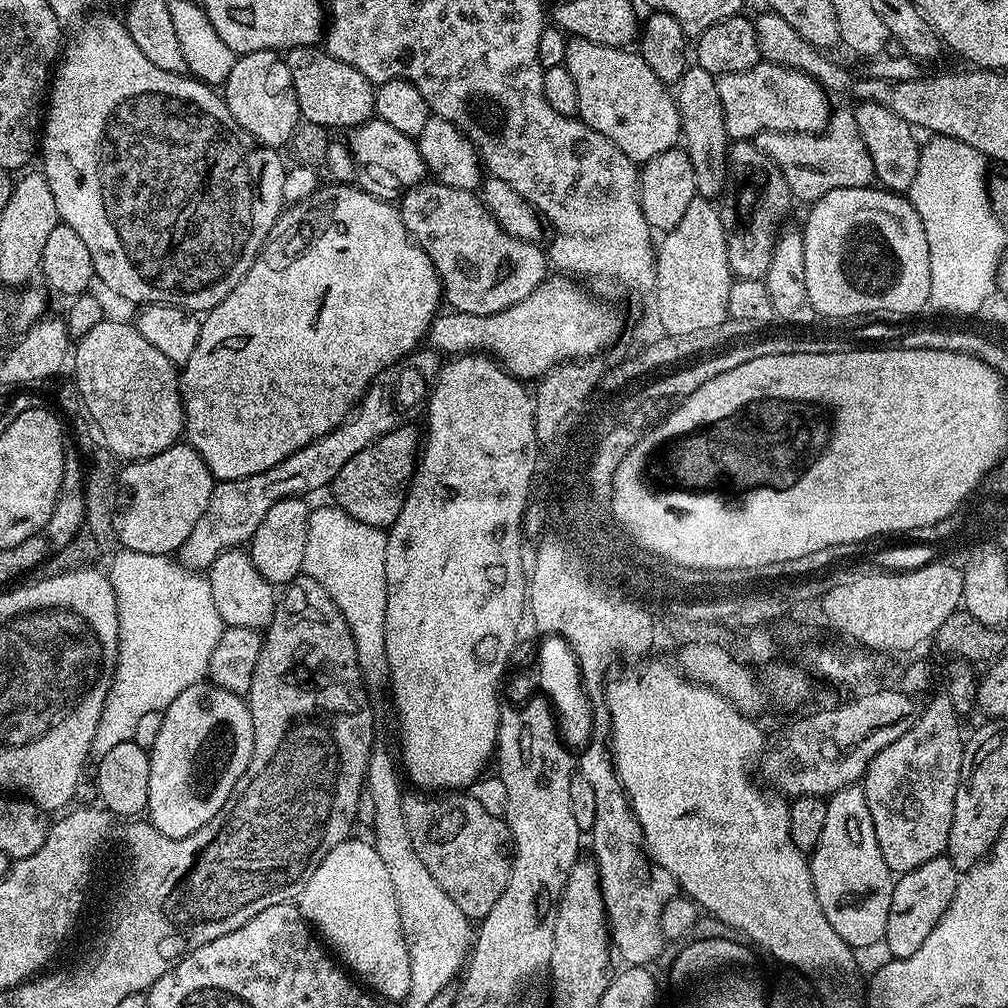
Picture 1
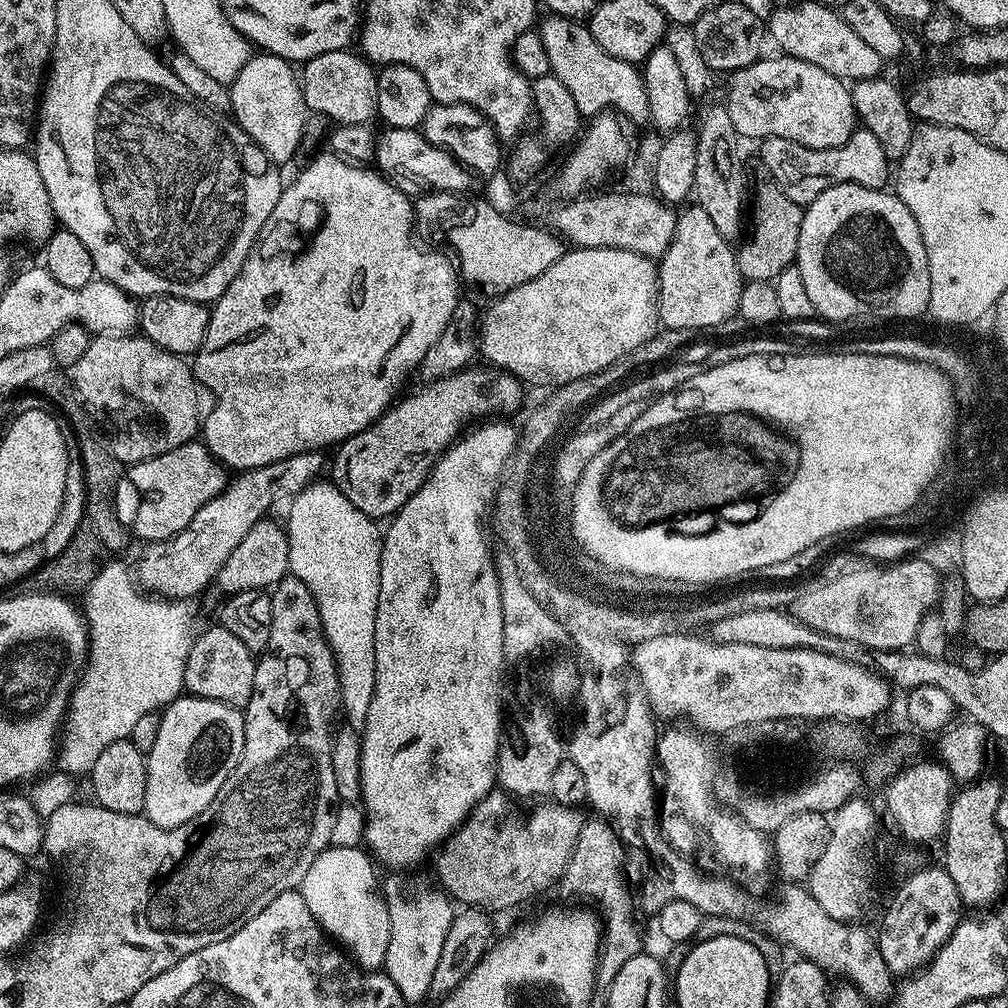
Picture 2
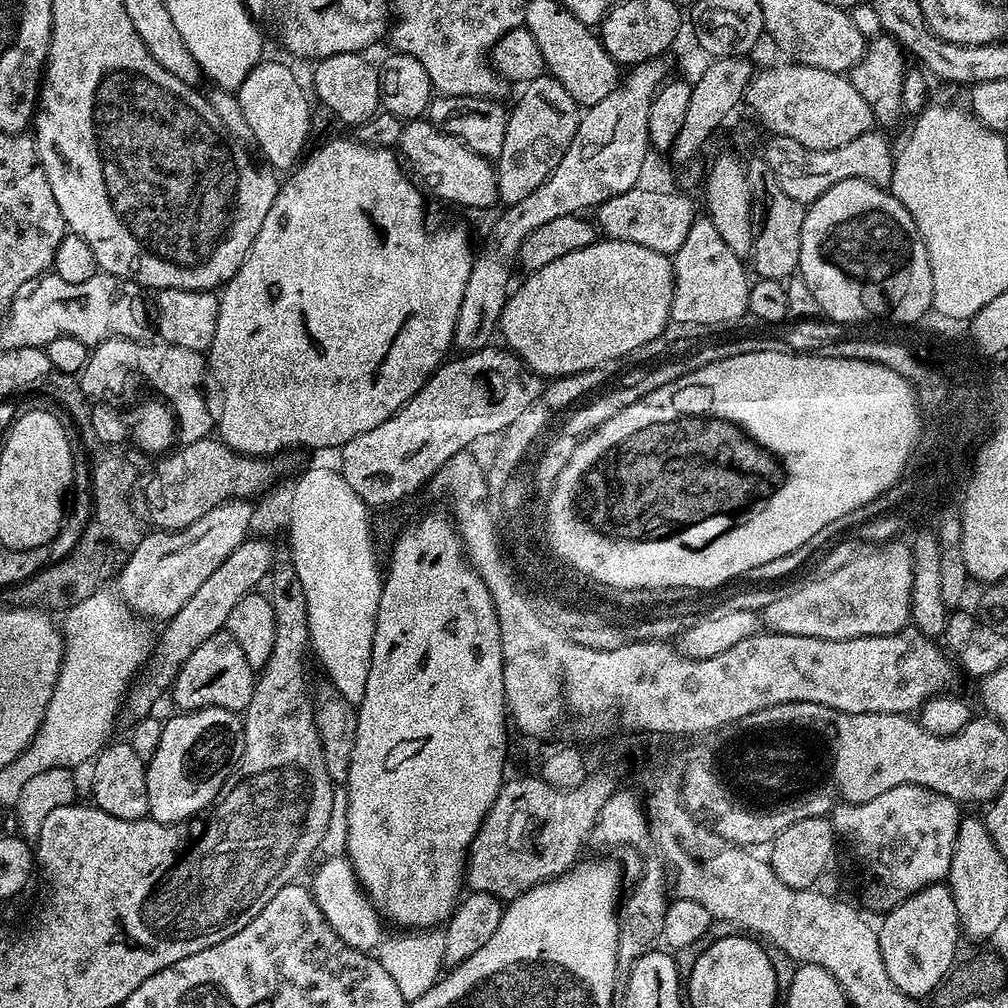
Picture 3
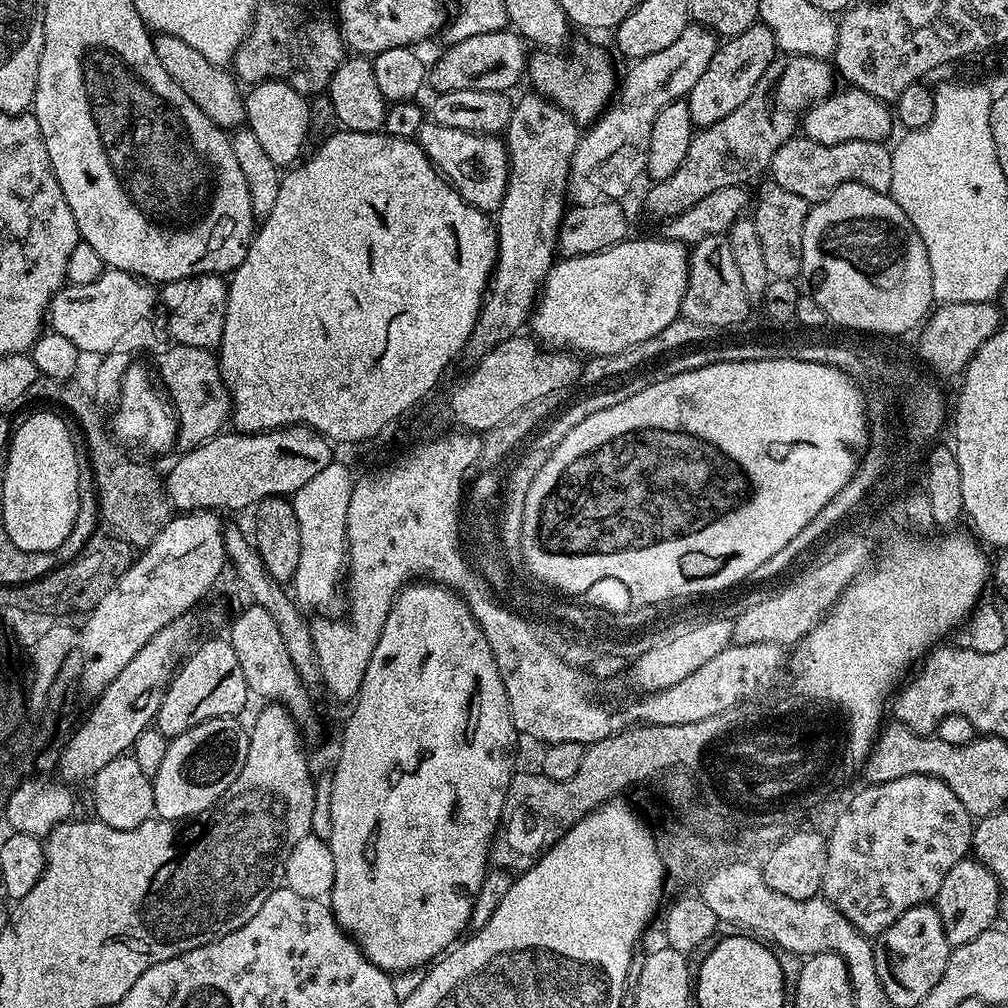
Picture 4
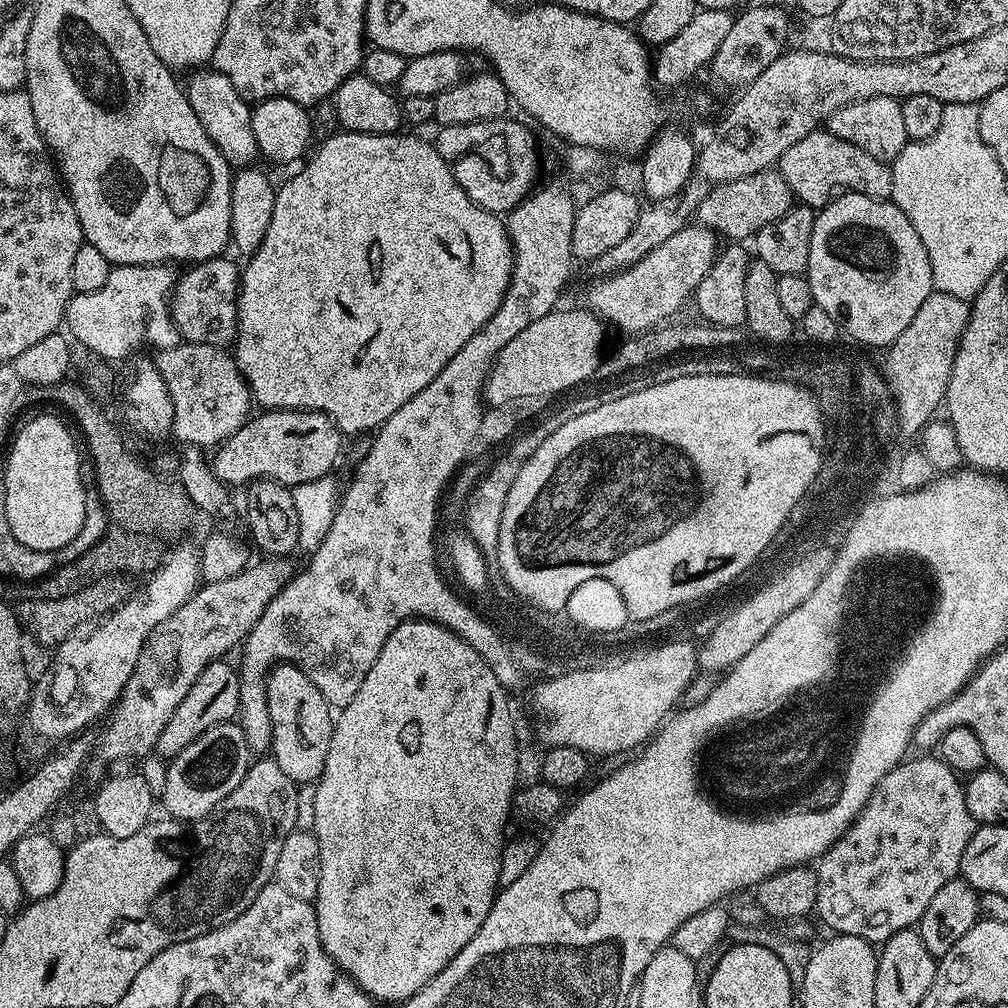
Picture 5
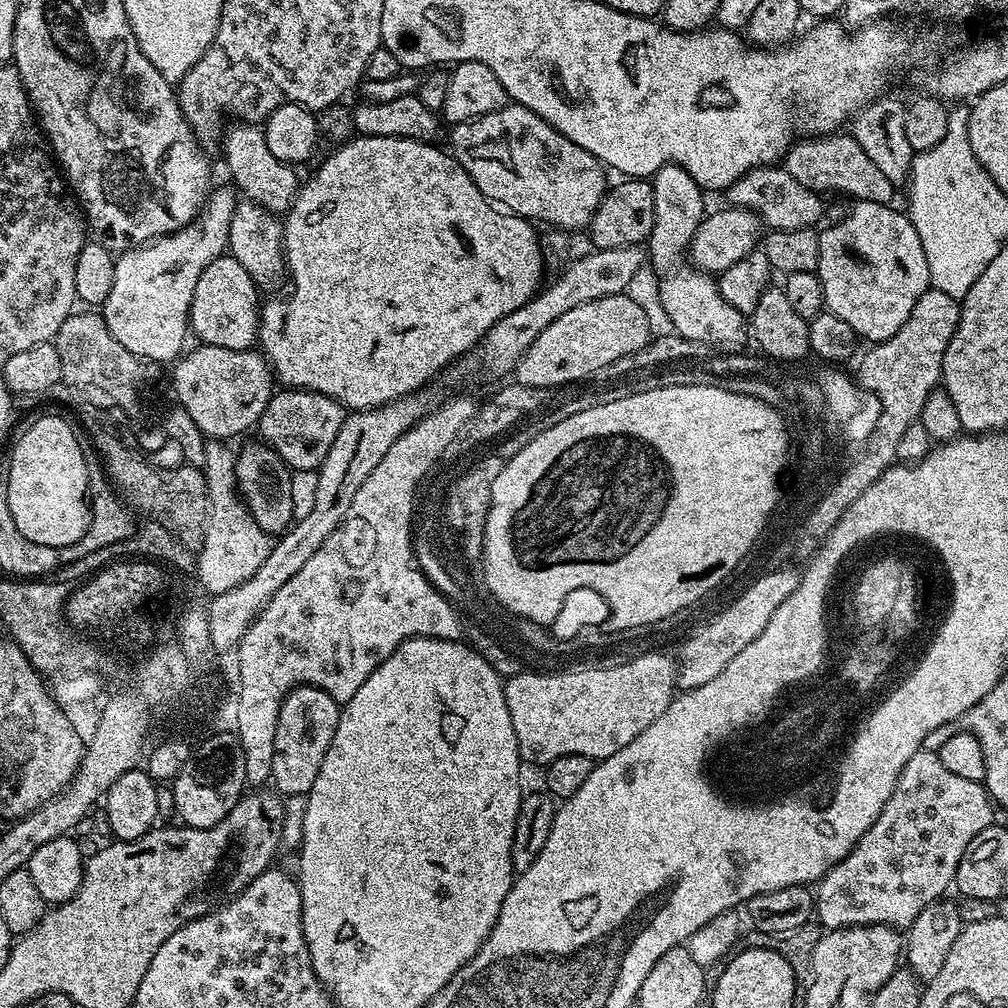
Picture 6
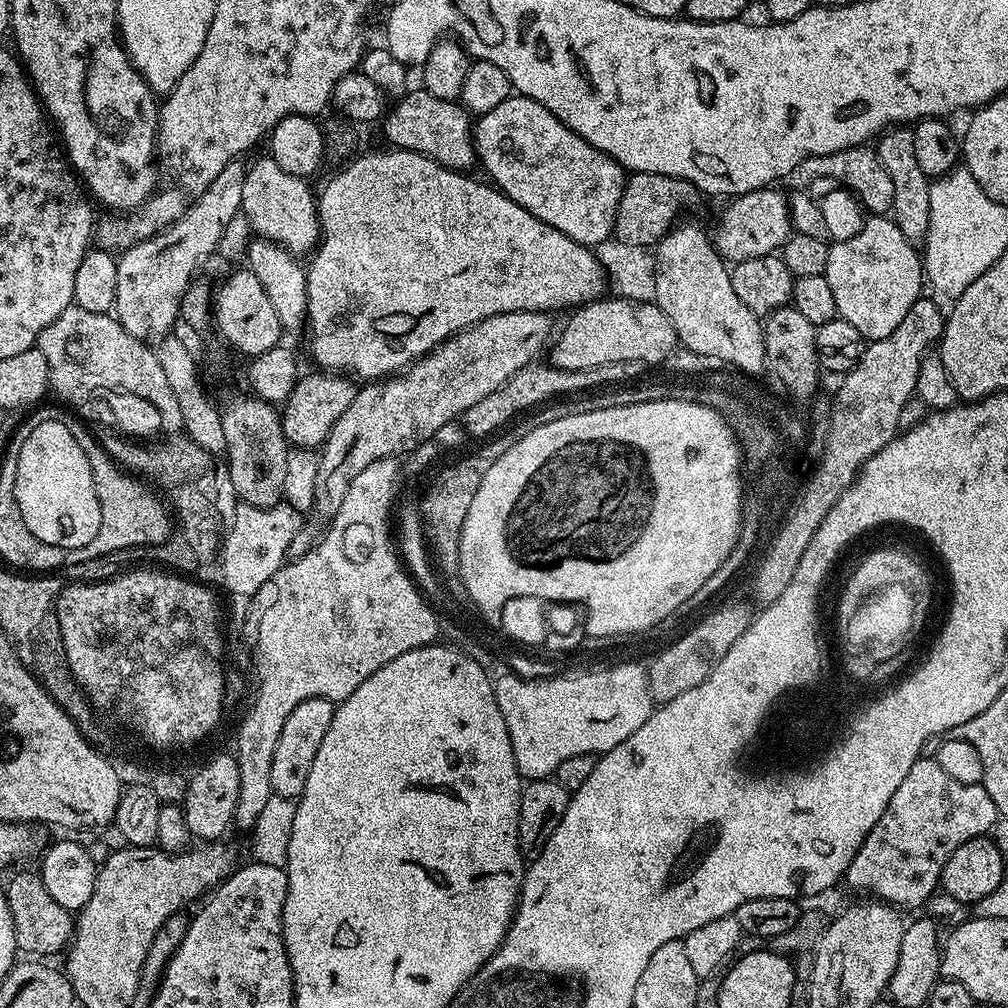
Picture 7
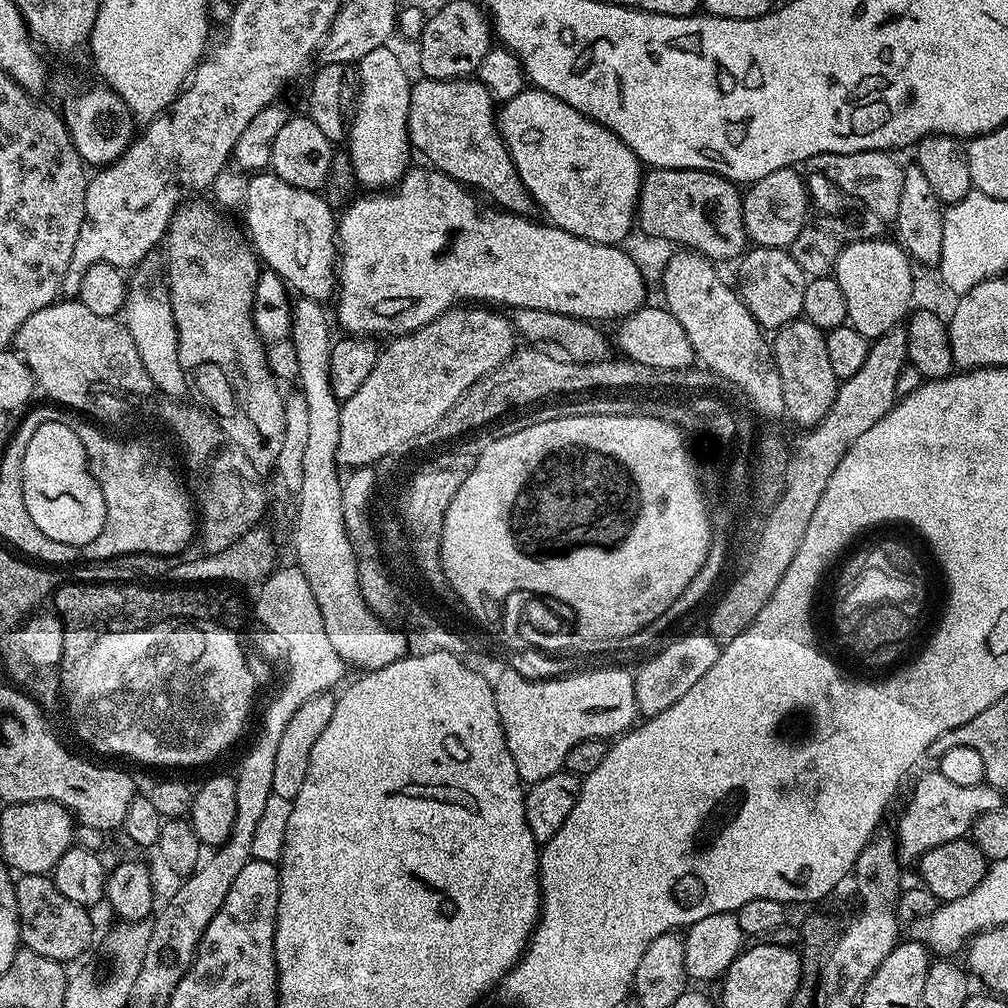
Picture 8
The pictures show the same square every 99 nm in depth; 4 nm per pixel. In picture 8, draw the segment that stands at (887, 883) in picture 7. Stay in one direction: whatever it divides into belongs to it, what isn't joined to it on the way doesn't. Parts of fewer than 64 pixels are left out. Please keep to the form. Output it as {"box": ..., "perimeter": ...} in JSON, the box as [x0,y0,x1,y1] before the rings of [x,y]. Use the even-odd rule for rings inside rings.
{"box":[894,770,1005,862],"perimeter":[[[938,770],[922,773],[900,812],[900,821],[894,831],[899,859],[916,862],[934,846],[967,837],[977,818],[987,812],[999,812],[1005,804],[1005,797],[987,782],[978,786],[957,786],[955,782],[942,778]]]}

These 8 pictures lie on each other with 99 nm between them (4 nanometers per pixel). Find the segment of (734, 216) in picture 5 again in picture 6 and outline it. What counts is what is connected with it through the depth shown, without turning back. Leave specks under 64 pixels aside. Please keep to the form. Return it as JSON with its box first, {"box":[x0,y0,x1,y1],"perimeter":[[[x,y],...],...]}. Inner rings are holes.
{"box":[726,166,824,232],"perimeter":[[[761,166],[750,170],[726,189],[726,196],[731,207],[753,212],[761,225],[768,230],[781,232],[816,228],[824,216],[821,193],[802,186],[802,182],[797,182],[783,166]]]}

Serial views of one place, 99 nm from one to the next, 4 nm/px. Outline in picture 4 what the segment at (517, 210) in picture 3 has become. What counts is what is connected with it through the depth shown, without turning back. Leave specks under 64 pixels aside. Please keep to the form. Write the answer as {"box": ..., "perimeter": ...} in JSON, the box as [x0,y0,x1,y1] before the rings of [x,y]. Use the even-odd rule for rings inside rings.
{"box":[566,22,717,205],"perimeter":[[[692,22],[666,50],[635,61],[625,76],[623,73],[614,99],[599,119],[585,129],[575,148],[566,193],[575,205],[622,199],[647,169],[650,135],[662,106],[685,99],[688,92],[694,90],[694,82],[698,82],[706,66],[710,66],[710,58],[714,58],[717,47],[716,33]]]}

